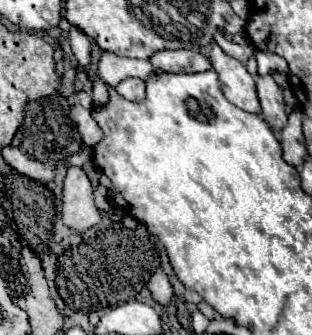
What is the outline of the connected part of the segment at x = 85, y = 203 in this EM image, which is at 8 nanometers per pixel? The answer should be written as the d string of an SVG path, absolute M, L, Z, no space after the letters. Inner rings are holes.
M69 167L63 183L63 223L75 231L85 231L101 221L101 211L93 199L93 185L81 167Z

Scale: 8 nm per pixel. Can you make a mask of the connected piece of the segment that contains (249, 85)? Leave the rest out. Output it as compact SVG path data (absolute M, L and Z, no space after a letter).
M211 43L209 59L211 59L213 69L219 73L219 81L221 81L221 89L223 89L225 97L231 103L235 103L237 107L241 107L243 111L261 115L255 81L249 75L249 71L245 69L245 65L237 59L225 55L217 43Z

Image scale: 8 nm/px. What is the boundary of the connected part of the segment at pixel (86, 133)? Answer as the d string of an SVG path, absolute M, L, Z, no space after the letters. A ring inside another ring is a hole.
M77 105L71 109L71 119L77 123L77 129L79 129L83 143L89 147L95 147L103 139L103 135L101 135L101 127L97 127L97 121L93 119L91 113L93 113L91 109Z

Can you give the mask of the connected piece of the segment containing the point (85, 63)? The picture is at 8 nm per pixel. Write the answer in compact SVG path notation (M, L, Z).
M71 25L71 31L69 31L71 35L69 35L69 39L71 39L71 51L73 51L73 55L77 57L77 61L81 63L81 67L83 69L87 69L89 67L89 61L91 61L91 55L89 55L89 49L91 49L91 45L89 45L89 37L87 35L83 35L77 27L73 27Z

